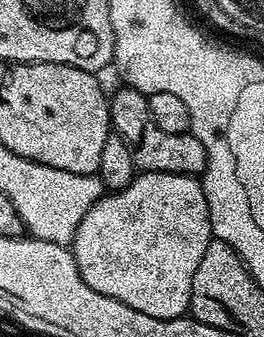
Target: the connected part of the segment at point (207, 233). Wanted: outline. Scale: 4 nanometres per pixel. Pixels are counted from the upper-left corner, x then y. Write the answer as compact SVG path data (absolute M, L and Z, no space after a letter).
M140 172L133 176L132 181L125 188L109 191L86 210L86 218L78 226L71 242L72 257L76 259L78 274L82 274L82 282L90 286L90 290L98 290L98 294L106 294L106 298L114 298L118 302L126 302L130 310L138 310L141 314L150 314L150 318L159 320L173 320L185 315L189 311L188 303L194 286L194 274L202 262L202 254L206 254L206 246L214 239L212 223L210 222L210 210L206 206L206 194L203 183L195 175L186 172Z

